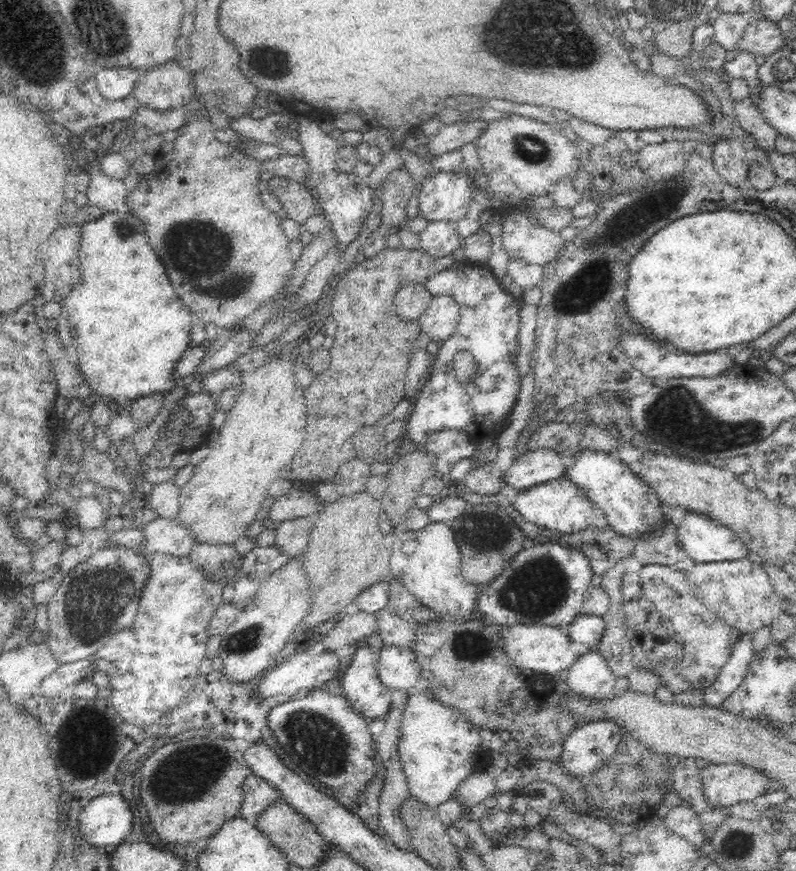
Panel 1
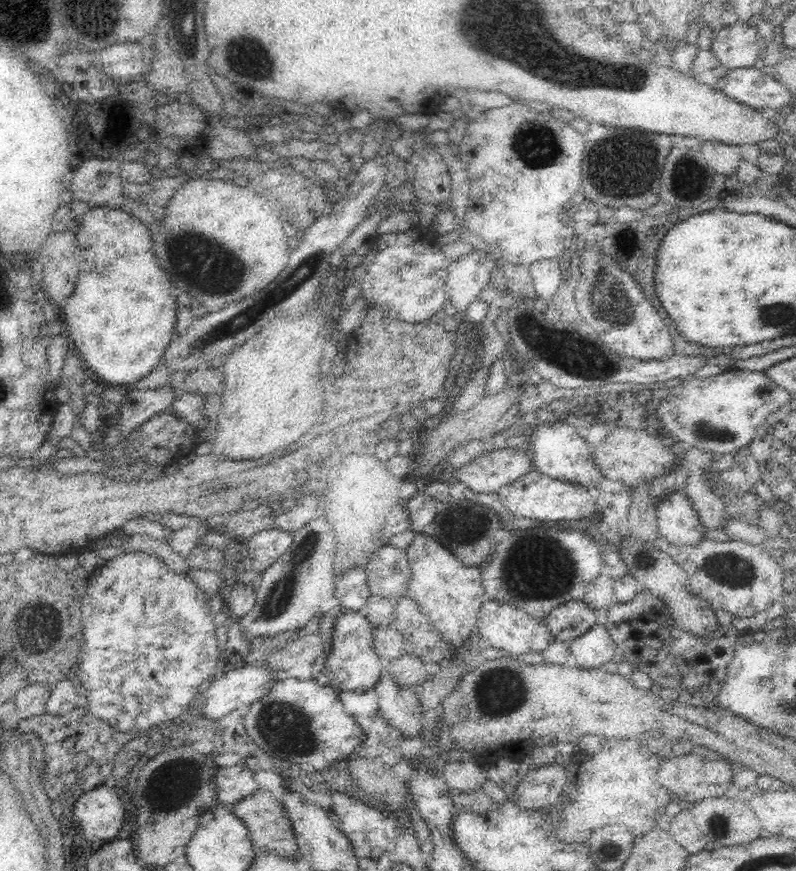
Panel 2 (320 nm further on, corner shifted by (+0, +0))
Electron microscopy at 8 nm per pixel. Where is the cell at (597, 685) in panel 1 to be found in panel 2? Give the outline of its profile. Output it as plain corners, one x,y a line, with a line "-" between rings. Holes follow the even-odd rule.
601,622
579,637
569,643
572,664
582,669
610,668
618,660
619,649

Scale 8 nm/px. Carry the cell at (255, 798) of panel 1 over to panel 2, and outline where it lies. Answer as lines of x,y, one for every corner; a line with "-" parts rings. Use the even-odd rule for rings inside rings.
242,760
235,766
218,767
213,776
218,802
231,808
234,803
258,790
254,776
255,768

